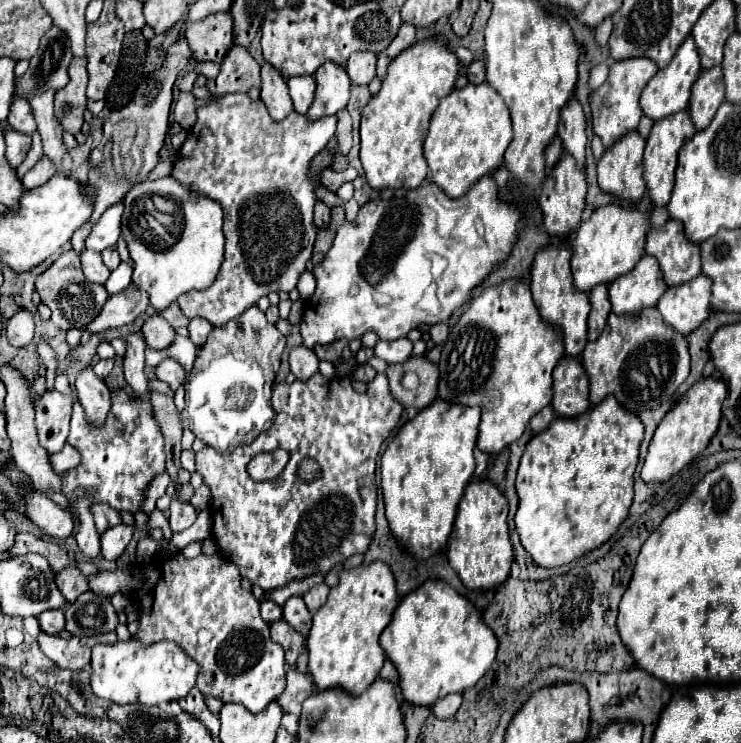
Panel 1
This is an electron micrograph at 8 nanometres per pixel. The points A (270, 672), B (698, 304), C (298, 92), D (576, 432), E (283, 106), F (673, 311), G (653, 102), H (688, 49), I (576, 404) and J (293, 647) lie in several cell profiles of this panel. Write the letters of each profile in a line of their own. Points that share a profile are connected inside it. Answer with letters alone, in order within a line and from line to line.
A
B F
C
D
E
G H
I
J

